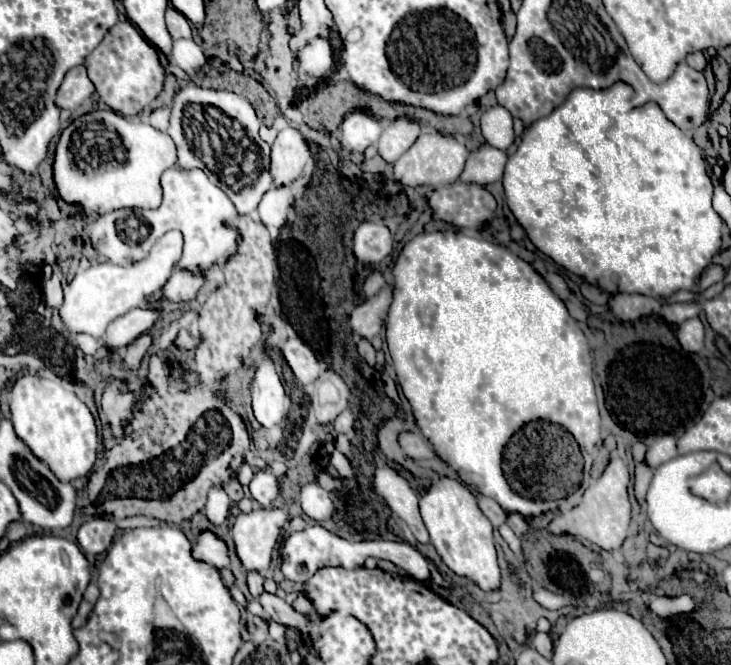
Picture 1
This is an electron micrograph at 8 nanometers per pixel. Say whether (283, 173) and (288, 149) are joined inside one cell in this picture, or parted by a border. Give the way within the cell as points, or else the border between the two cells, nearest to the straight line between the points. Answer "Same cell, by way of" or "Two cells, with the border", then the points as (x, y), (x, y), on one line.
Same cell, by way of (288, 161)

